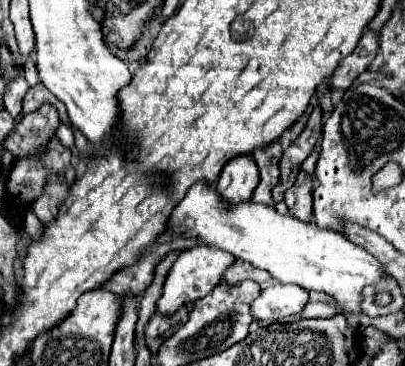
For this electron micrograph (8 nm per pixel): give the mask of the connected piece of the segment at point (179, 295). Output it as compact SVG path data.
M194 246L190 250L184 250L178 260L174 262L174 266L170 268L166 282L164 282L164 294L158 300L158 312L162 314L174 314L182 304L188 304L190 300L198 300L206 294L210 294L214 290L216 284L222 282L224 272L230 268L230 264L234 264L234 256L228 256L228 252L220 250L220 248L212 248L212 246Z

